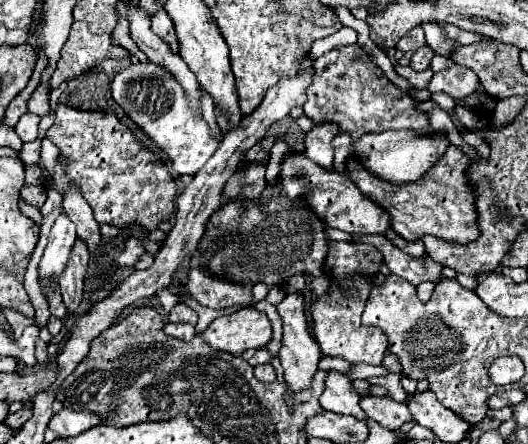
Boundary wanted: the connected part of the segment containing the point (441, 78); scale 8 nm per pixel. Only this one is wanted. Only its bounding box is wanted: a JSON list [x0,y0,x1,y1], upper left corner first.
[428,66,481,99]

